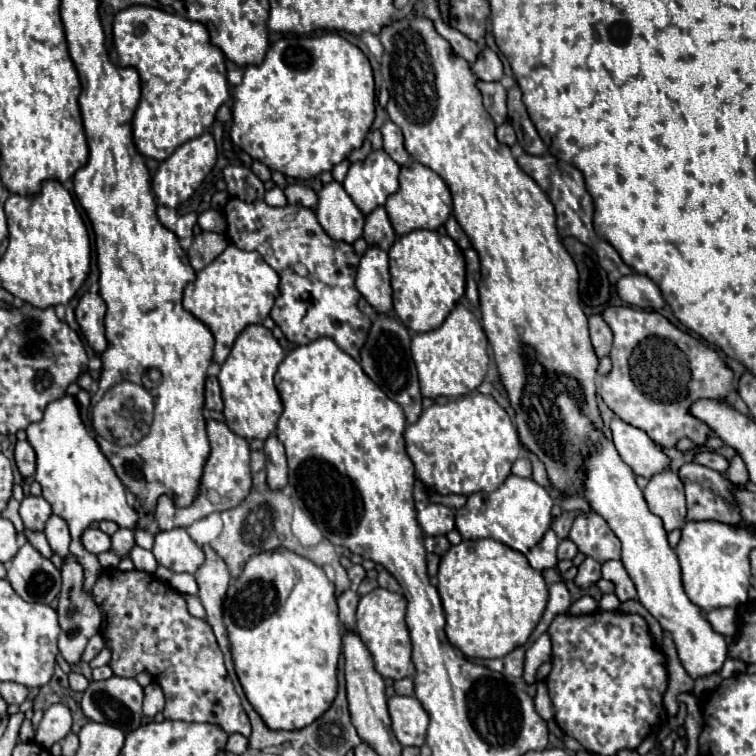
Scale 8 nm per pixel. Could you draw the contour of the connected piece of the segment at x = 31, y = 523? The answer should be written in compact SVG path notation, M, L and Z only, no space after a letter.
M28 495L20 503L20 517L24 521L24 527L28 527L28 529L42 531L50 513L52 513L52 507L48 505L48 501L44 497Z

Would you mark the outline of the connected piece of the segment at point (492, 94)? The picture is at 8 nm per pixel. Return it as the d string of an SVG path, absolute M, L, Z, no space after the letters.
M478 81L478 89L482 91L486 111L492 115L496 125L502 125L508 117L506 89L500 83L484 83L484 81Z

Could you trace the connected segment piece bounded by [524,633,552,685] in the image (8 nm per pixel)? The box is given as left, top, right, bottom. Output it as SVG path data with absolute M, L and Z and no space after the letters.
M544 633L528 651L526 651L526 661L524 661L524 681L530 685L536 681L536 669L552 659L552 641L550 635Z

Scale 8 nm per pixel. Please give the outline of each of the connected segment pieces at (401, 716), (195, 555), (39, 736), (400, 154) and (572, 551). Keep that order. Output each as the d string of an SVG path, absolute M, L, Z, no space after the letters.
M394 695L388 699L392 729L404 747L422 747L428 729L428 715L416 697Z
M170 529L158 533L152 553L158 565L164 565L174 573L194 575L196 569L204 563L202 549L184 529Z
M56 703L44 711L44 717L36 729L36 743L48 749L50 745L64 739L70 733L70 727L72 727L70 709L62 703Z
M388 121L384 127L382 127L382 137L384 137L384 151L398 163L398 165L404 165L410 155L408 151L404 149L404 137L402 137L402 131L398 125L394 125L392 121Z
M562 539L560 547L558 547L558 559L574 559L578 553L578 547L570 541L570 539Z

